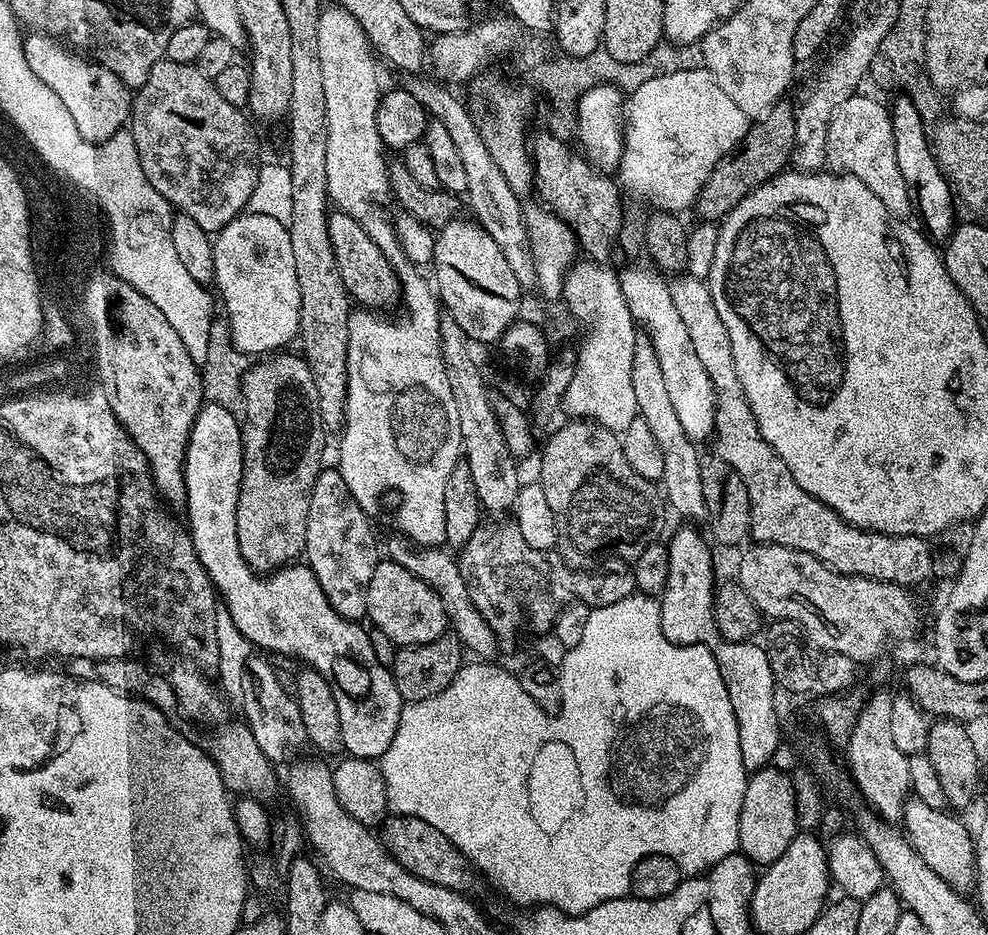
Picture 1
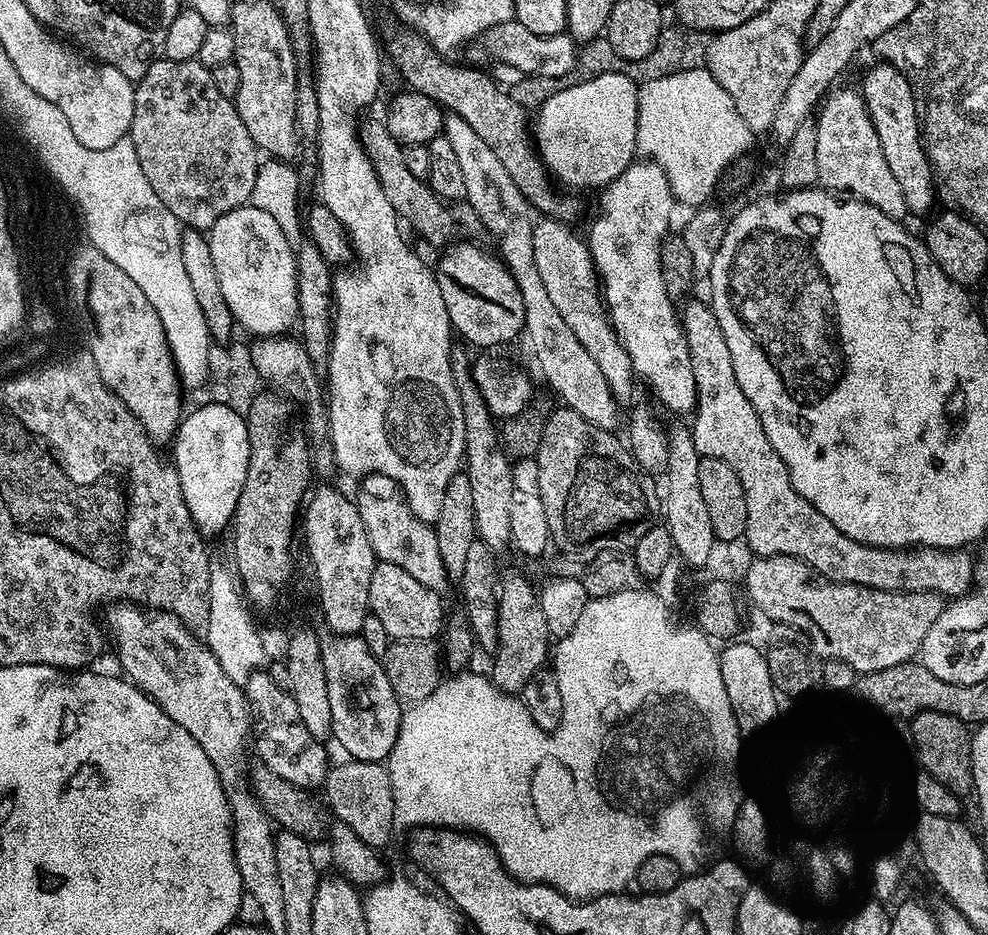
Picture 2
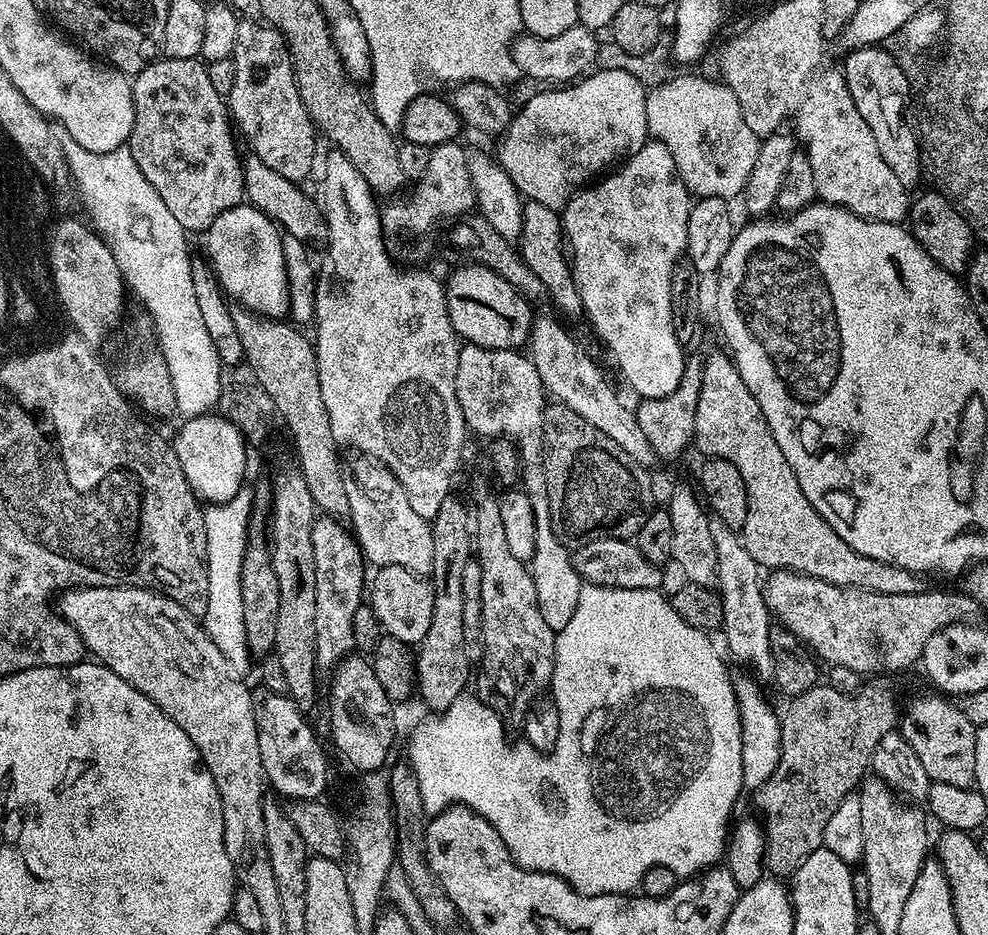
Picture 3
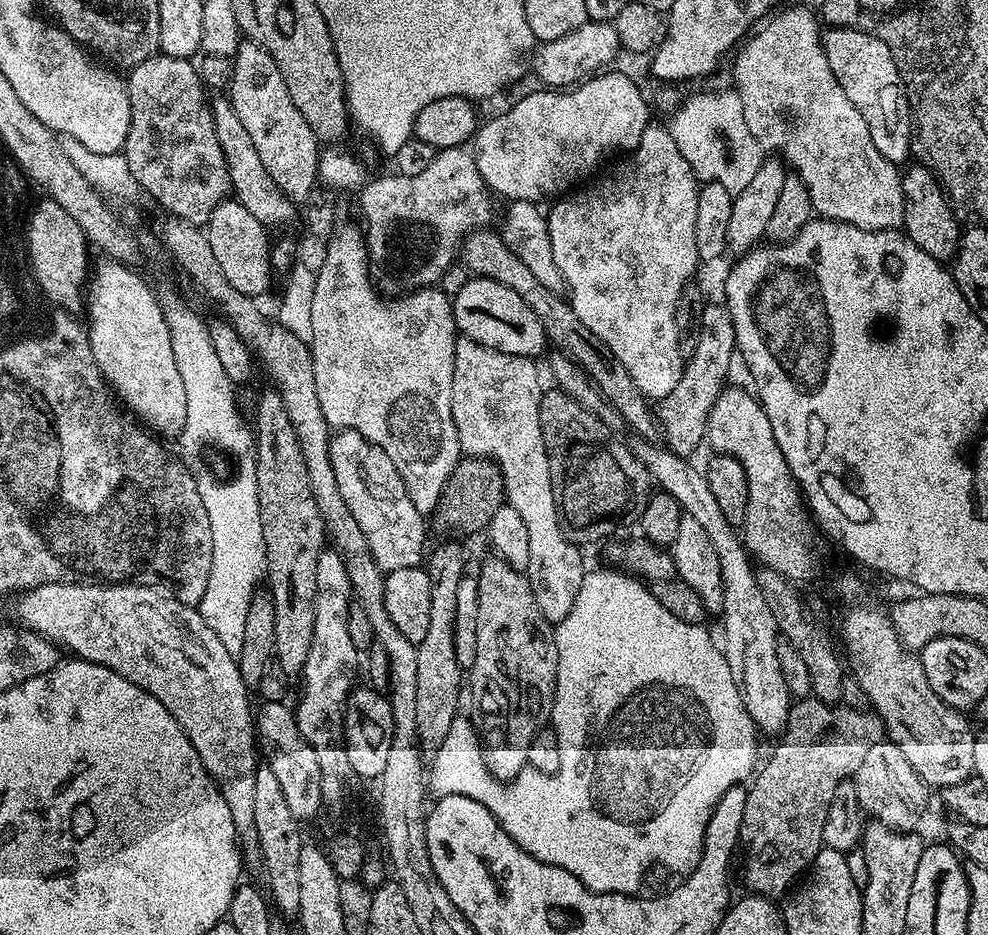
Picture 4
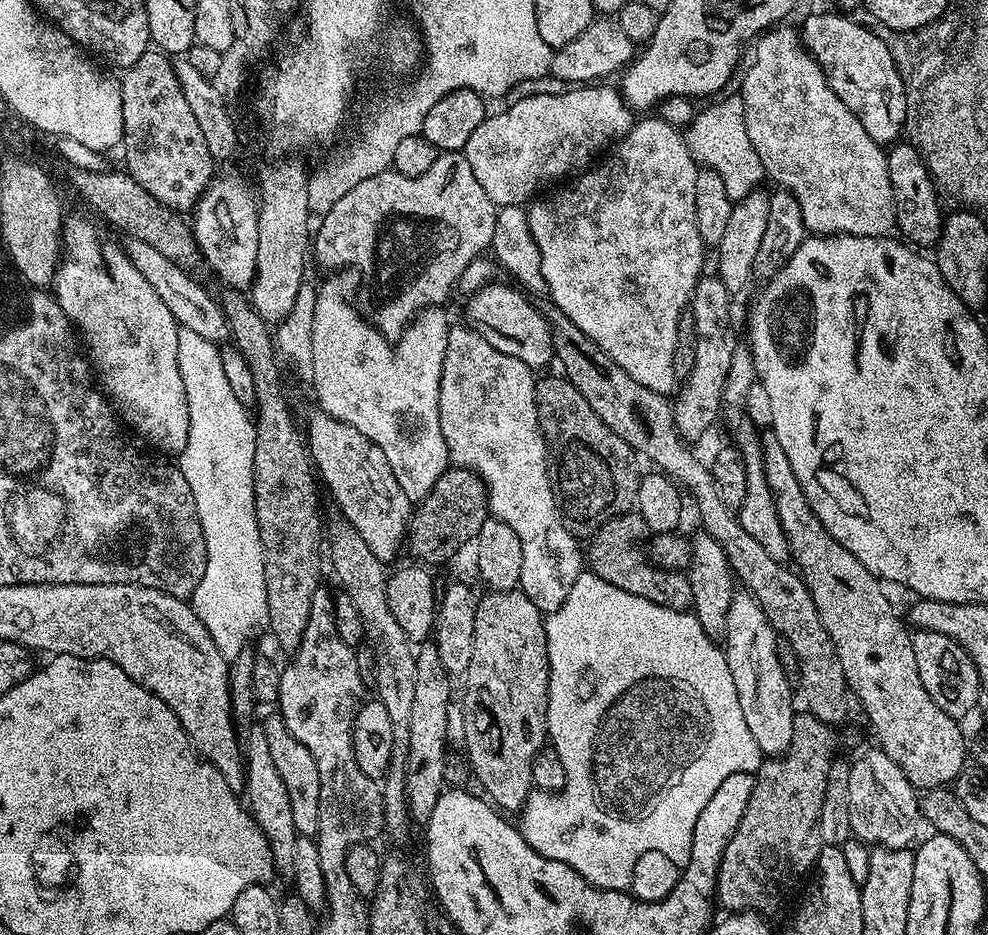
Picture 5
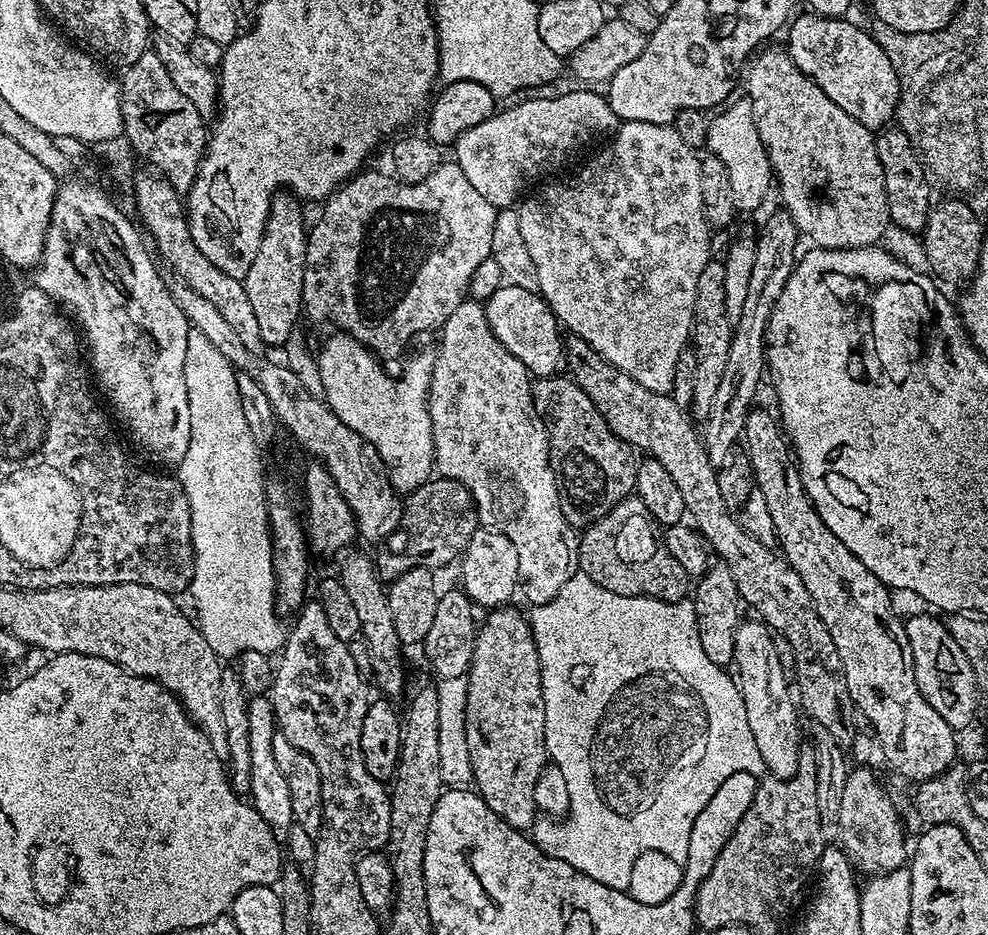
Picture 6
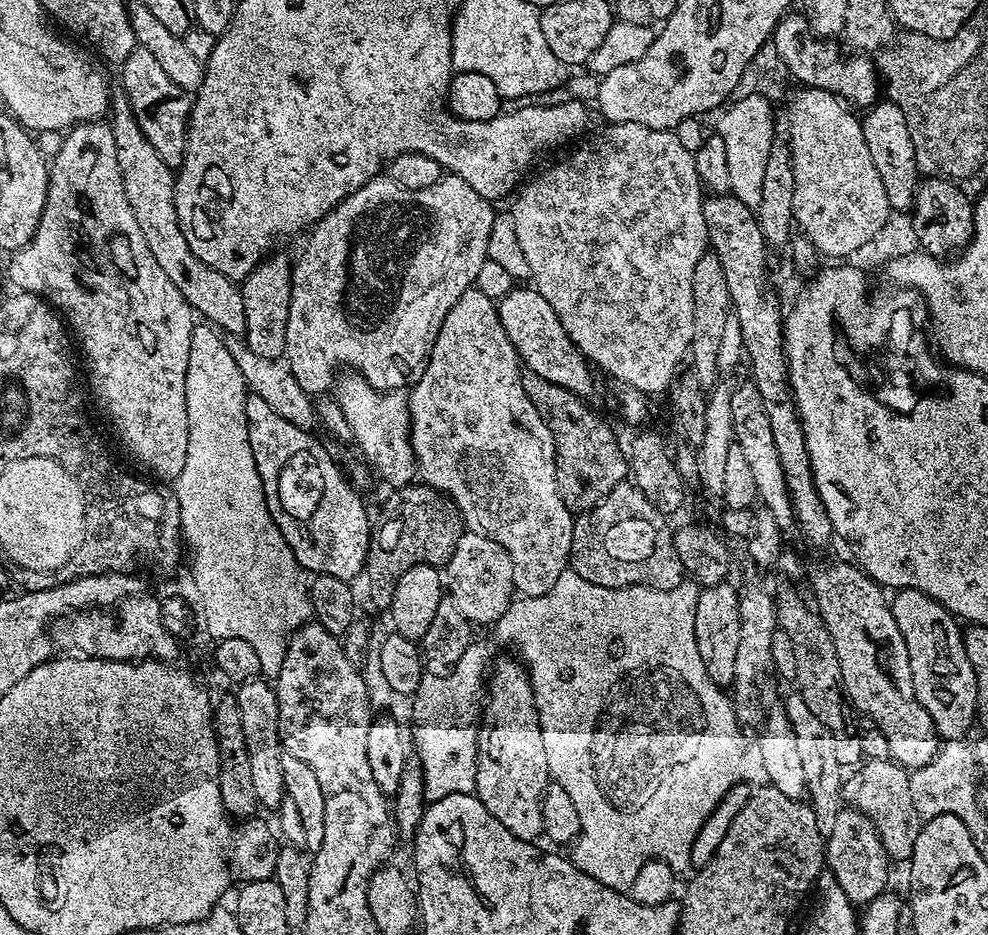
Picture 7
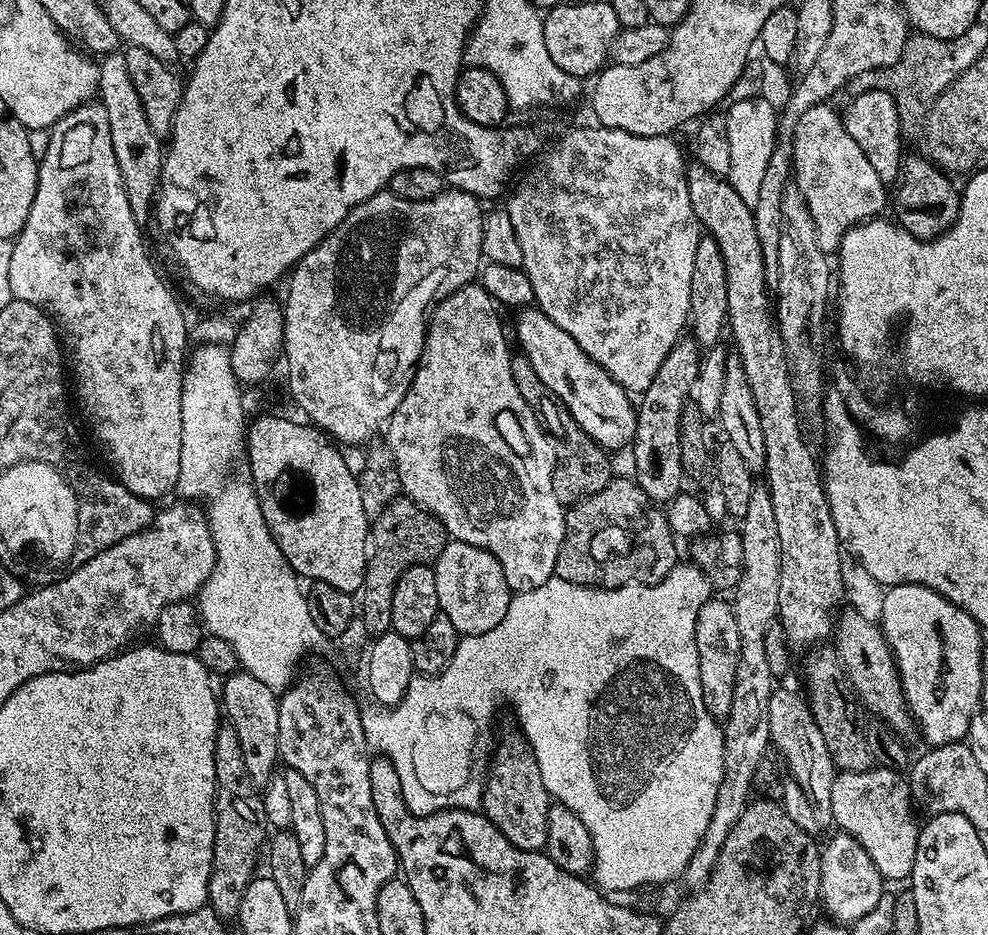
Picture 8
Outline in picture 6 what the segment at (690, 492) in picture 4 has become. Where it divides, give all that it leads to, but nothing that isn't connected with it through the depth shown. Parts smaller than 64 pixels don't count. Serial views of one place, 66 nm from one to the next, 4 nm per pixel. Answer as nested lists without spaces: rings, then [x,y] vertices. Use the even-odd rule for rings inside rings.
[[[759,618],[751,619],[741,619],[734,634],[734,676],[746,706],[746,722],[750,722],[750,734],[754,734],[754,746],[758,746],[758,754],[762,754],[765,769],[780,780],[788,780],[798,770],[800,761],[802,716],[789,677],[782,670],[782,662],[778,662],[772,629]]]

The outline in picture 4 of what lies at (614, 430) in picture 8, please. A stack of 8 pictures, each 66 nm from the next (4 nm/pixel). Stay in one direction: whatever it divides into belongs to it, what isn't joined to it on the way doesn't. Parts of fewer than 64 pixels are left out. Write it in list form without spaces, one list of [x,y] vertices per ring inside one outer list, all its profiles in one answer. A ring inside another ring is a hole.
[[[468,278],[456,296],[454,292],[452,313],[456,315],[456,331],[463,339],[511,356],[540,358],[544,352],[546,337],[542,322],[538,322],[538,314],[534,314],[534,310],[510,290],[510,286],[483,278]]]

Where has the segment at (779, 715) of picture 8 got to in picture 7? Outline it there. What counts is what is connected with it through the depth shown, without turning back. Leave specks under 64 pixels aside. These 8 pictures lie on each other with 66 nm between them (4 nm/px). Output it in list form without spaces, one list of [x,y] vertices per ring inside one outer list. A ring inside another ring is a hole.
[[[792,694],[788,701],[782,704],[788,716],[790,726],[794,730],[794,738],[798,738],[798,751],[804,759],[804,773],[808,783],[808,796],[814,810],[814,822],[818,822],[818,830],[826,838],[833,833],[841,809],[845,807],[844,783],[846,768],[838,762],[838,746],[834,742],[834,734],[814,718],[810,706],[802,702],[799,694]]]

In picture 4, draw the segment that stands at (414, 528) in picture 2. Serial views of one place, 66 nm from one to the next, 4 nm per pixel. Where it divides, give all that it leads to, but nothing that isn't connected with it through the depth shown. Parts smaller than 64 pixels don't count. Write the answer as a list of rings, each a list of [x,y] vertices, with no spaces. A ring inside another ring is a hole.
[[[345,428],[337,431],[330,442],[330,466],[334,466],[338,491],[350,514],[354,514],[354,522],[366,534],[366,546],[370,546],[380,569],[387,574],[397,566],[421,567],[426,560],[425,517],[410,502],[410,494],[388,455],[374,442],[362,438],[362,434]]]

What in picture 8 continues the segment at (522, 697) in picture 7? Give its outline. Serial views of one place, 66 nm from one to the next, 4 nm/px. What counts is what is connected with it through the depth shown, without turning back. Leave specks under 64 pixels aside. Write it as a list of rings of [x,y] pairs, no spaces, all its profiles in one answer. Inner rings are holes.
[[[519,735],[516,736],[510,737],[501,748],[499,745],[491,757],[482,811],[509,842],[518,846],[518,850],[539,852],[548,846],[546,830],[550,797],[531,748]]]

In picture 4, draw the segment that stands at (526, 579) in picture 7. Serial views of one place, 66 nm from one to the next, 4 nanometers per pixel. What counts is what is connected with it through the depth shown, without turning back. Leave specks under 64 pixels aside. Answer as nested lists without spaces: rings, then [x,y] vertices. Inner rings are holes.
[[[463,338],[457,339],[456,349],[454,350],[454,378],[452,379],[452,397],[450,398],[450,406],[454,414],[454,426],[458,430],[458,442],[460,443],[460,451],[465,457],[480,456],[492,457],[500,464],[501,470],[505,478],[505,498],[507,507],[513,508],[522,518],[522,522],[526,522],[526,534],[530,538],[530,554],[526,561],[526,575],[528,577],[528,585],[534,596],[534,602],[538,606],[541,617],[545,621],[558,622],[562,618],[566,618],[566,614],[570,612],[570,606],[574,604],[574,598],[580,589],[580,583],[586,571],[584,560],[580,557],[580,552],[573,541],[564,537],[564,531],[560,528],[560,519],[558,518],[558,510],[554,502],[554,490],[550,482],[550,466],[548,465],[548,455],[546,454],[546,446],[544,445],[544,431],[540,425],[540,397],[542,395],[542,387],[540,388],[540,372],[536,369],[537,361],[526,356],[511,356],[510,354],[502,354],[493,348],[482,346],[473,340]]]

